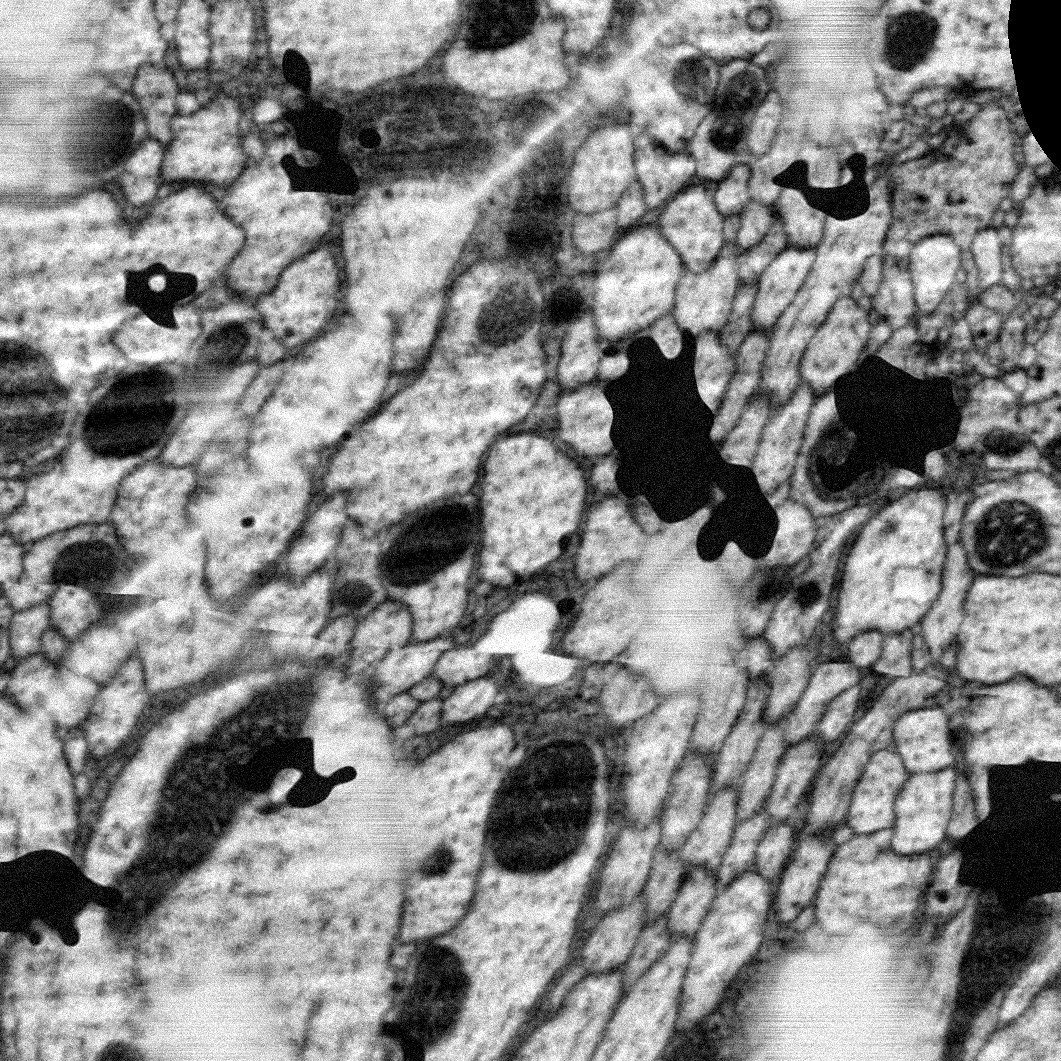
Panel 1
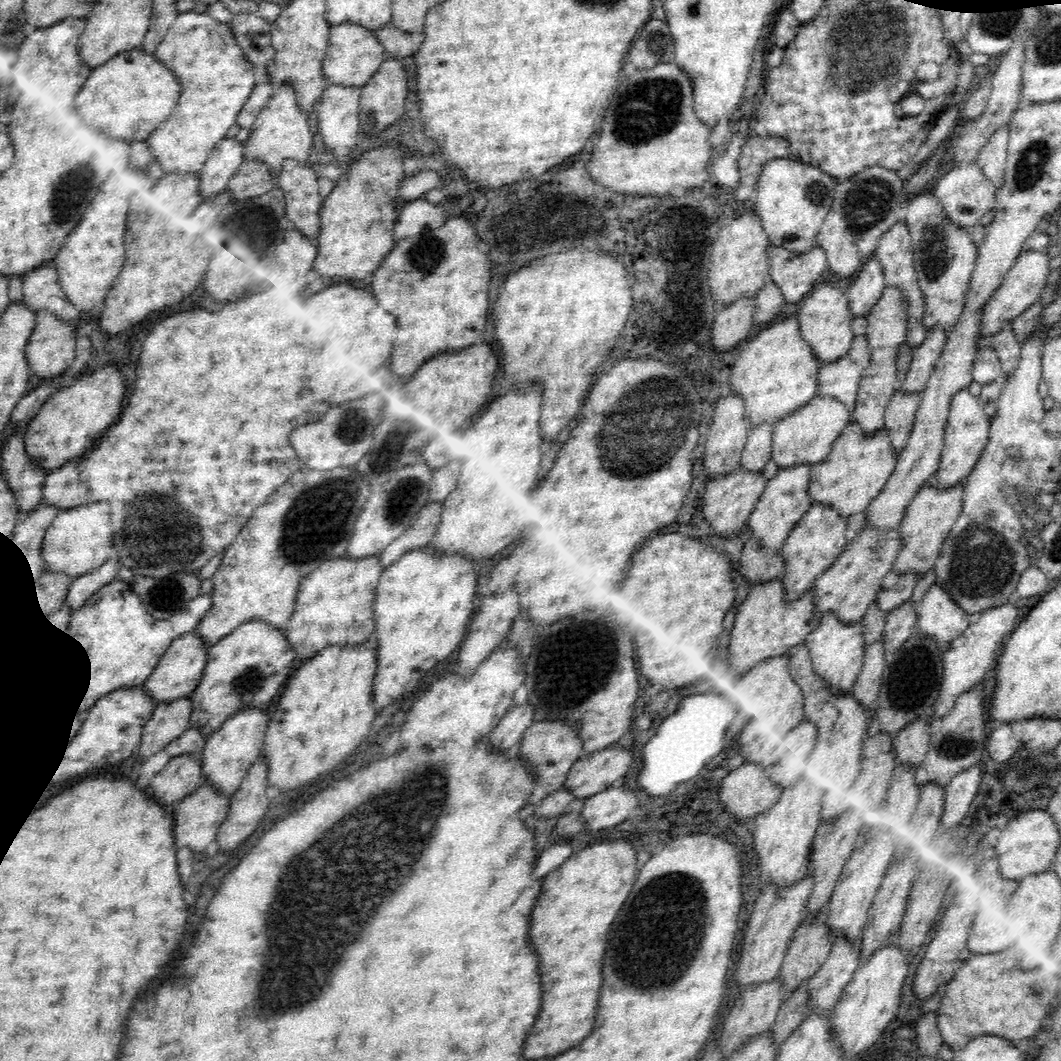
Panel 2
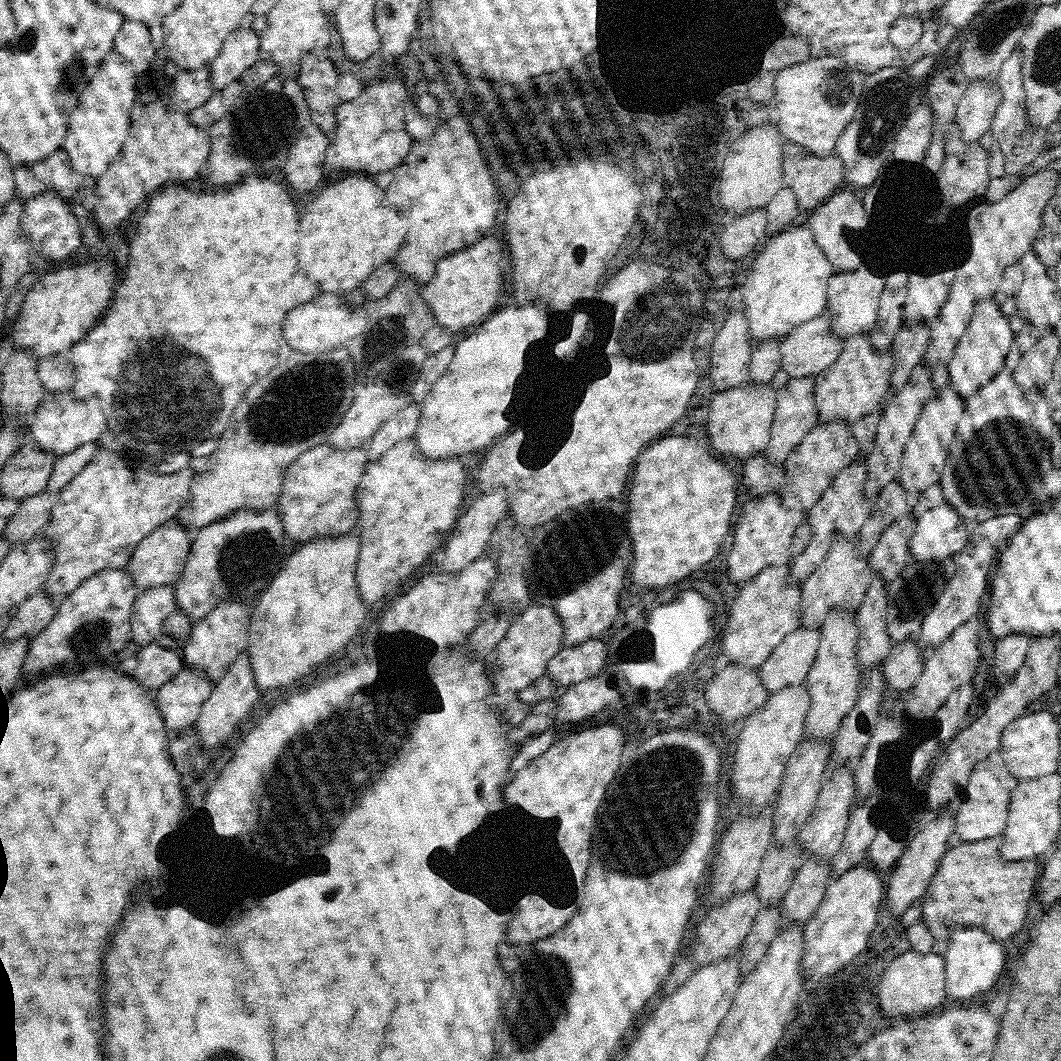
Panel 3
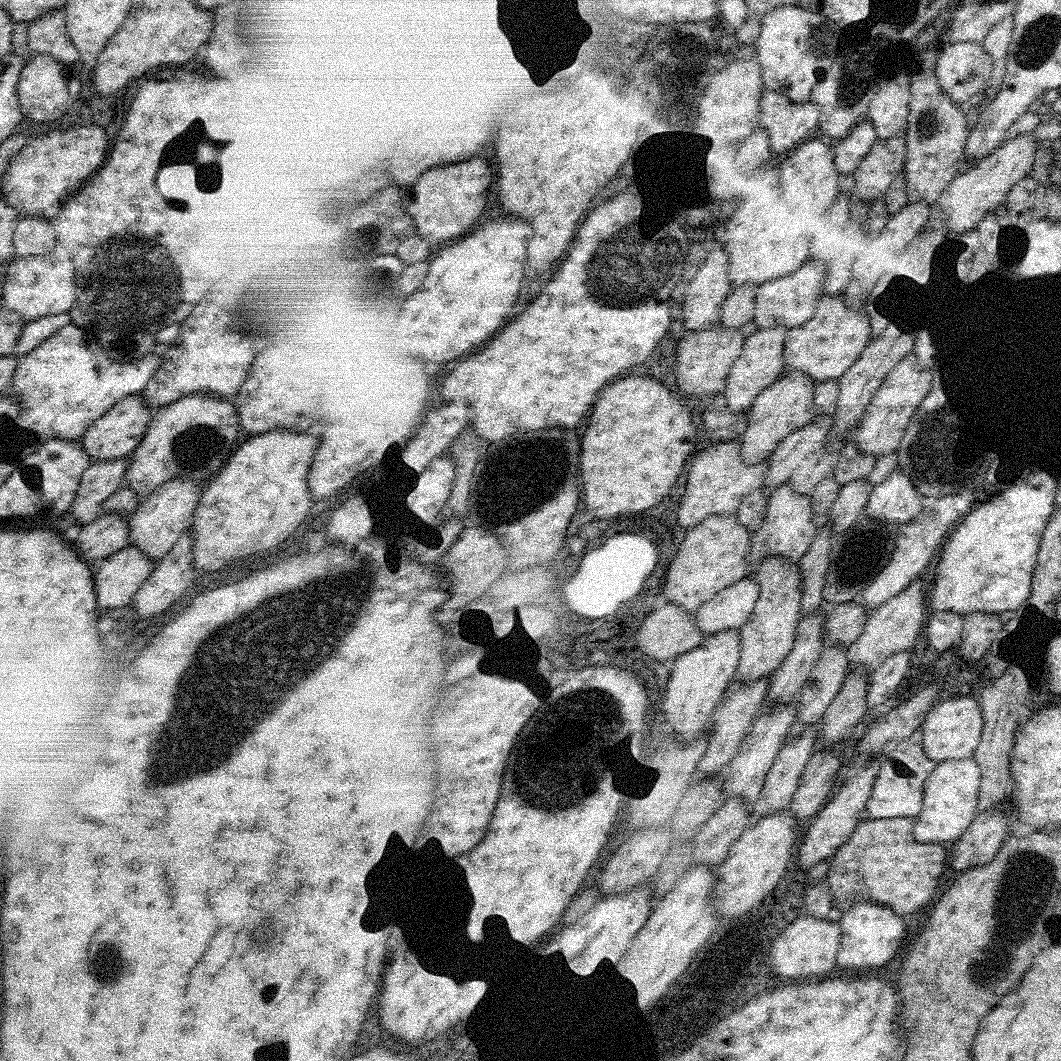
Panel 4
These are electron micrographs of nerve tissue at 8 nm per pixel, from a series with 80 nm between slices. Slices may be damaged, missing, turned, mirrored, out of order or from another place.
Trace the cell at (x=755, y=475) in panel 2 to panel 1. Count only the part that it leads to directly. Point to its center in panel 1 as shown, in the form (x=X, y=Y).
(x=592, y=420)

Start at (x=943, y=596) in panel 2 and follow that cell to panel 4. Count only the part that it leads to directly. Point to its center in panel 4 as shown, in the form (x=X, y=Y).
(x=896, y=500)

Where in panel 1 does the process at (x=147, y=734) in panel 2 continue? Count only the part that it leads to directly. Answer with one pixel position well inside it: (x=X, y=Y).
(x=26, y=630)

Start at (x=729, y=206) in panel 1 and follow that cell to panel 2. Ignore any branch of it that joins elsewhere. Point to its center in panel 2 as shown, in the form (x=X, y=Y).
(x=869, y=285)

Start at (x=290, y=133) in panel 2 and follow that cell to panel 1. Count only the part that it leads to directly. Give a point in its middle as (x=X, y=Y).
(x=132, y=37)

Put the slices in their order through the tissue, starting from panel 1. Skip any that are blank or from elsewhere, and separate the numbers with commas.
1, 3, 4, 2

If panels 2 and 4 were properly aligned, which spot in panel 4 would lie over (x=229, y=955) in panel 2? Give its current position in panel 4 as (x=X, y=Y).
(x=140, y=710)

